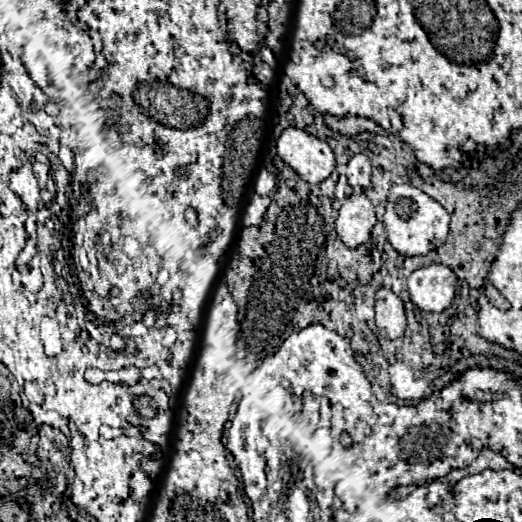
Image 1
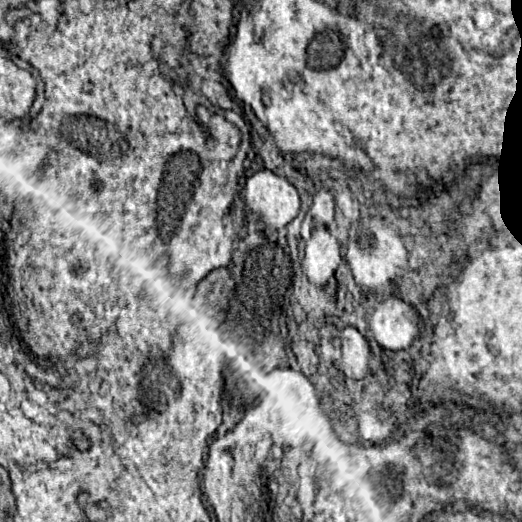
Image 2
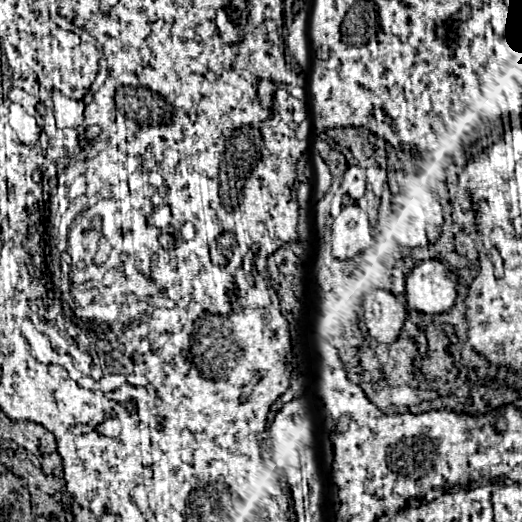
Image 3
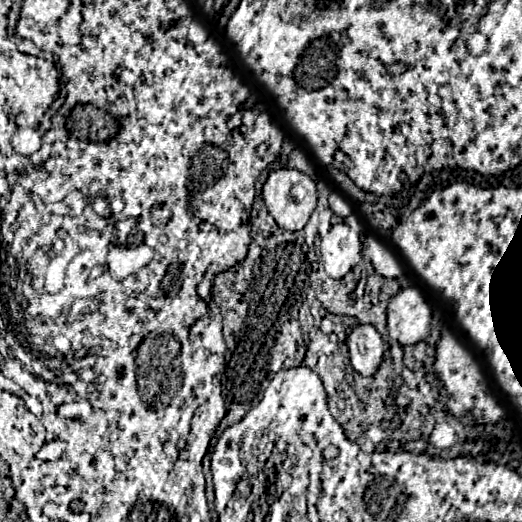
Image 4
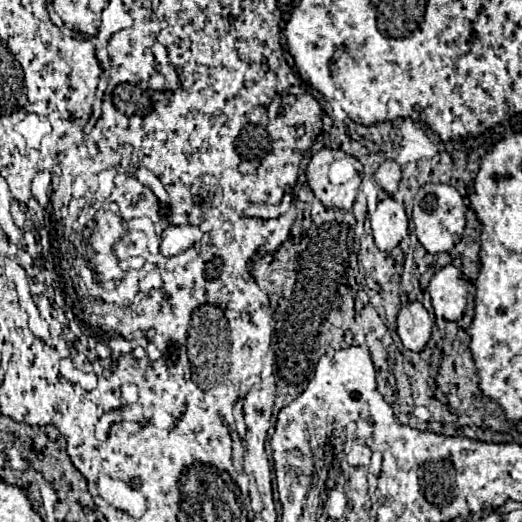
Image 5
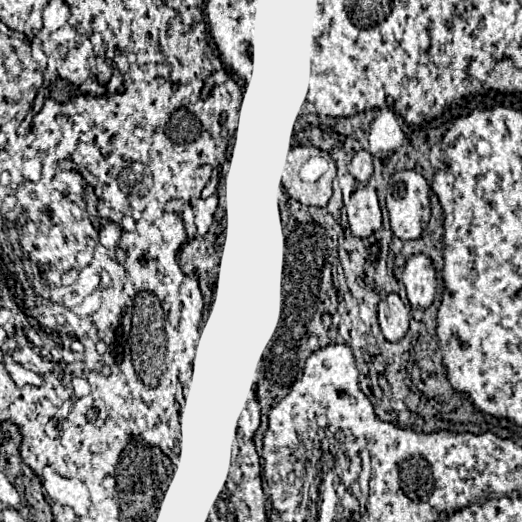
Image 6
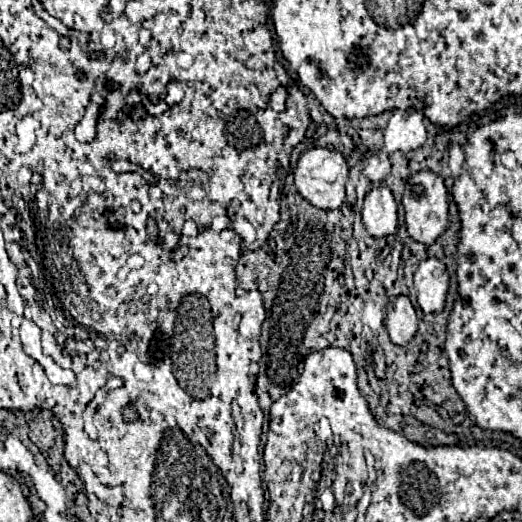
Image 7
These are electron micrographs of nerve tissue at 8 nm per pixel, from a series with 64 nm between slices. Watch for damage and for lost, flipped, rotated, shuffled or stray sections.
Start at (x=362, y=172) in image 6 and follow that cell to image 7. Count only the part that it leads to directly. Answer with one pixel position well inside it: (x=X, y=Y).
(x=377, y=167)

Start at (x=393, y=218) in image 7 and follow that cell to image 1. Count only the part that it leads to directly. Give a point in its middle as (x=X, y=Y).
(x=357, y=216)

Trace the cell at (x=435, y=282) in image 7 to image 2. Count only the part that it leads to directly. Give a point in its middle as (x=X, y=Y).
(x=394, y=323)

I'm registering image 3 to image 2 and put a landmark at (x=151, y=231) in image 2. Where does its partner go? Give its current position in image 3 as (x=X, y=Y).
(x=214, y=205)

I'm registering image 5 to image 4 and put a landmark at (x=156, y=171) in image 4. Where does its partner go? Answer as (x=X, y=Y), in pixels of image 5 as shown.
(x=202, y=151)

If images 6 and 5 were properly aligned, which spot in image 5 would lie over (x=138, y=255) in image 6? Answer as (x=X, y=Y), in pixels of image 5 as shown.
(x=204, y=267)

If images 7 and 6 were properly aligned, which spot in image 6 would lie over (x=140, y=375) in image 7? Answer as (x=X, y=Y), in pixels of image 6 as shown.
(x=104, y=376)

